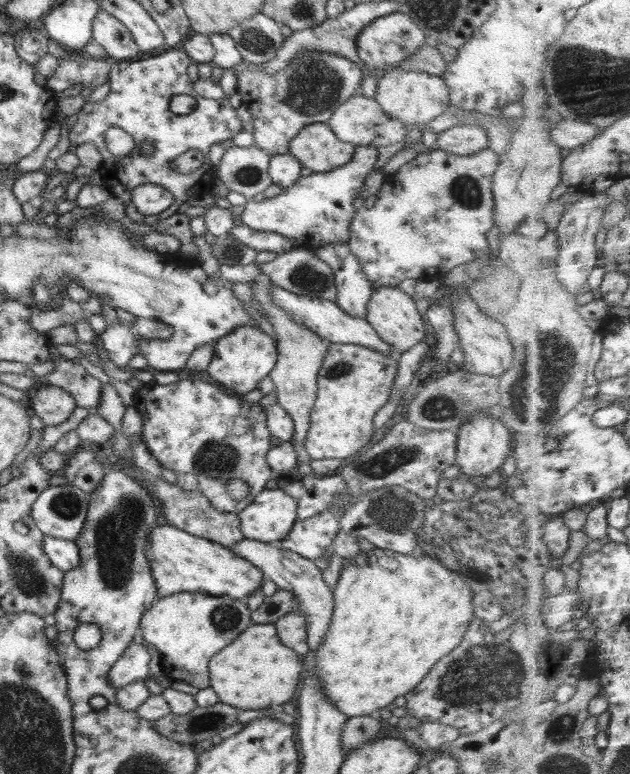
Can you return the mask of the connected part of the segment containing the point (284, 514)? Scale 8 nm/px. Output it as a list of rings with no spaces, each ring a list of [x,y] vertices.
[[[263,489],[237,513],[242,535],[272,543],[288,537],[297,518],[297,500],[282,489]]]

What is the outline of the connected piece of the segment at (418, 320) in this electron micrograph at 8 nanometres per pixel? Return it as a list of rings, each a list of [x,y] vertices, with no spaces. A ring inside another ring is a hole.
[[[374,286],[370,302],[367,304],[366,319],[378,336],[384,342],[390,343],[391,352],[394,352],[395,357],[422,342],[427,333],[424,330],[422,315],[416,310],[415,300],[397,286]]]

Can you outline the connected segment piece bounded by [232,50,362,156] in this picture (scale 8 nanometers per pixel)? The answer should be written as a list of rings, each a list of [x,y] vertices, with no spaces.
[[[304,51],[290,63],[286,68],[276,74],[266,74],[258,69],[258,66],[242,60],[240,65],[232,68],[237,76],[236,92],[242,95],[242,102],[248,106],[254,121],[254,145],[270,156],[286,154],[289,152],[290,141],[306,125],[316,123],[327,123],[332,113],[347,98],[360,94],[362,83],[362,70],[356,63],[338,55],[322,53],[322,51]]]

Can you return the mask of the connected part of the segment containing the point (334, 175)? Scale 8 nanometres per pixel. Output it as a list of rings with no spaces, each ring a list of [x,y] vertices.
[[[356,146],[353,157],[340,168],[323,173],[301,176],[297,182],[282,189],[275,198],[255,202],[248,200],[240,224],[254,230],[273,232],[295,240],[302,248],[313,250],[314,247],[330,243],[346,243],[350,234],[350,223],[356,214],[354,200],[360,196],[366,176],[374,170],[378,150],[372,146]]]

